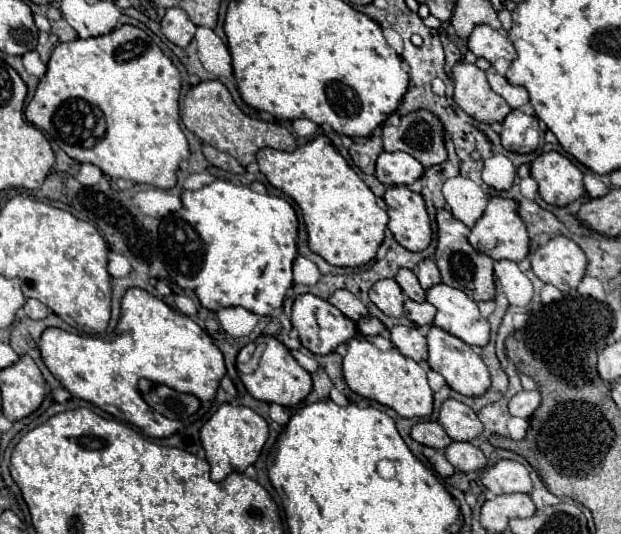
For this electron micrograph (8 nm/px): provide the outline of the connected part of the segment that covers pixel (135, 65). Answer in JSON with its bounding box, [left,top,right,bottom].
[25,24,189,190]

